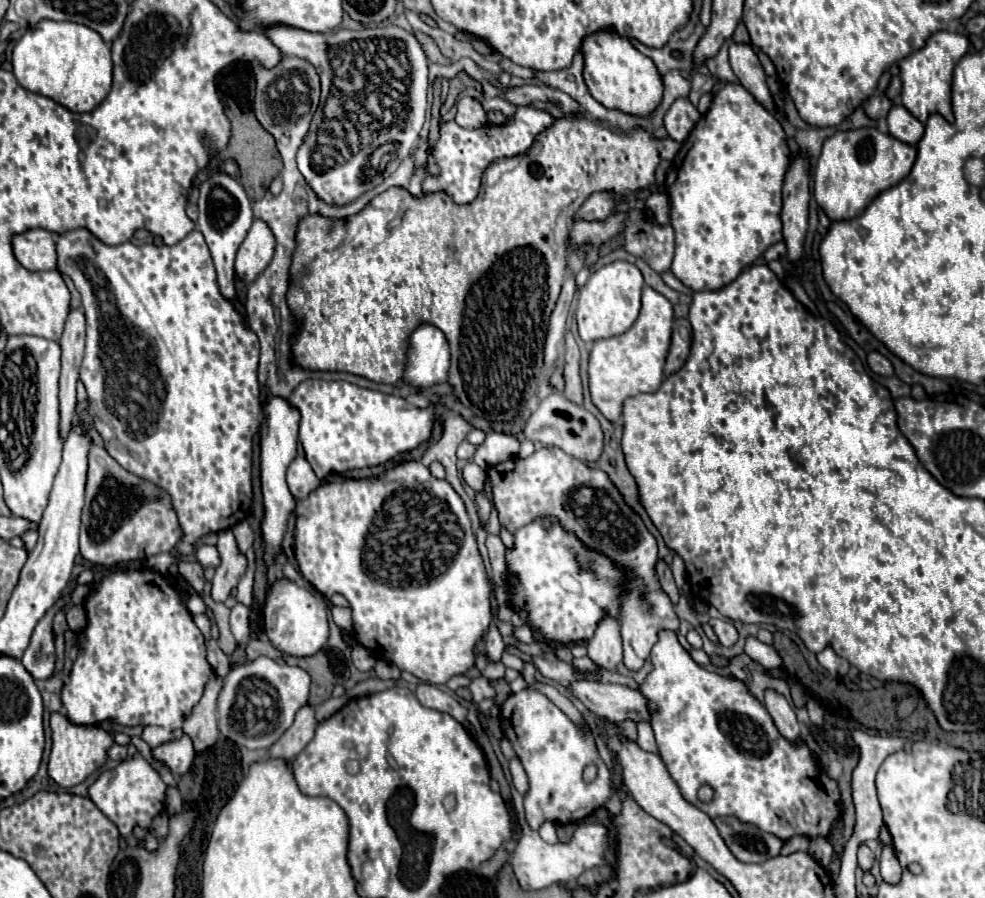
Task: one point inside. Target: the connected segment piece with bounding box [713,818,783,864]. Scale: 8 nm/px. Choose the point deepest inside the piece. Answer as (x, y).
(745, 841)

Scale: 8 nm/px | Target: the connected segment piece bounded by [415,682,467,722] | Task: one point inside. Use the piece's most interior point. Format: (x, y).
(430, 696)

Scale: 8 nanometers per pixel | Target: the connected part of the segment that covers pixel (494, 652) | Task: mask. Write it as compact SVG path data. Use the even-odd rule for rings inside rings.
M491 624L489 630L487 630L487 656L489 656L489 662L497 662L501 658L505 650L505 644L503 644L503 638L499 634L499 628L497 624Z

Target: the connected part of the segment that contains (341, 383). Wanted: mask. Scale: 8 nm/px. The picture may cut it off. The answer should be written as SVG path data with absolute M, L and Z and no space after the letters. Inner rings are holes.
M305 380L293 390L289 402L301 414L299 442L317 478L329 472L381 466L397 454L411 452L429 440L435 422L435 402L423 392L401 398L345 380Z

